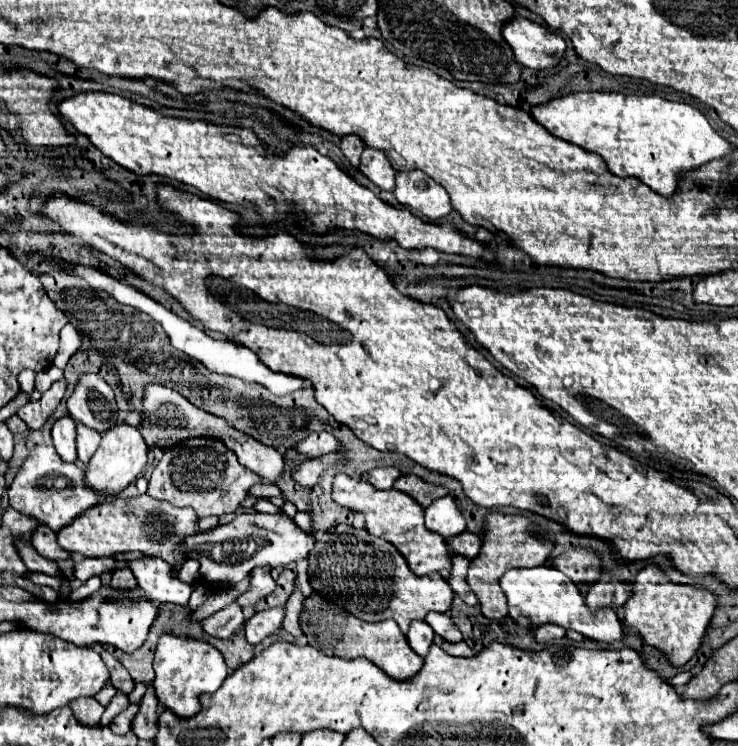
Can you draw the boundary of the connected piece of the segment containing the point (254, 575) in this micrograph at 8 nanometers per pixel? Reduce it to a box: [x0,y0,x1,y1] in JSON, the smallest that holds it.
[236,566,276,610]

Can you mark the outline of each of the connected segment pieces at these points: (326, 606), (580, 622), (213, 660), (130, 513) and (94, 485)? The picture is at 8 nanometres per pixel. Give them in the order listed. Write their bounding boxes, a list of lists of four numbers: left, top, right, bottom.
[[300,592,424,680],[500,566,624,642],[152,634,228,718],[58,494,198,576],[84,422,148,496]]

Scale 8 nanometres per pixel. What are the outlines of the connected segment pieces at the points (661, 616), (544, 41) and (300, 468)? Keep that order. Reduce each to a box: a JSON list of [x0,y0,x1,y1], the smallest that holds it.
[[624,584,716,666],[502,18,566,70],[292,454,338,488]]

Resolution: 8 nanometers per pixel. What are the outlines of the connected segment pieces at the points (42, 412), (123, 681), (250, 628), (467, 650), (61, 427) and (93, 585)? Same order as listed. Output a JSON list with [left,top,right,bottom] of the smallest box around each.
[[18,378,66,430],[102,652,134,694],[244,608,284,644],[434,636,476,658],[52,416,78,462],[69,576,102,602]]

